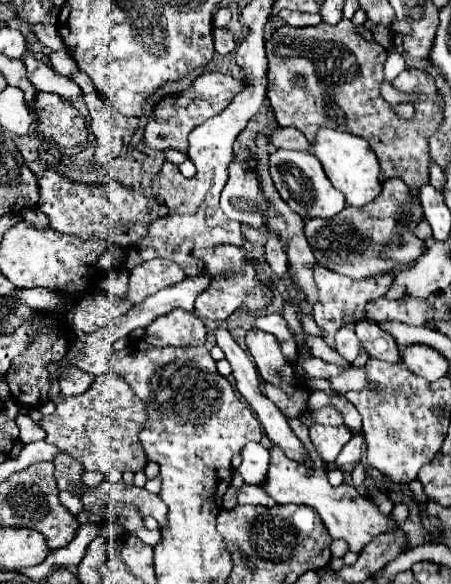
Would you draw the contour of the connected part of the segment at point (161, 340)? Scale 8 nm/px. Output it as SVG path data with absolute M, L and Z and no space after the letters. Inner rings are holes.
M174 309L166 315L160 315L146 327L144 341L156 347L190 347L190 345L204 345L208 329L204 321L190 311Z

